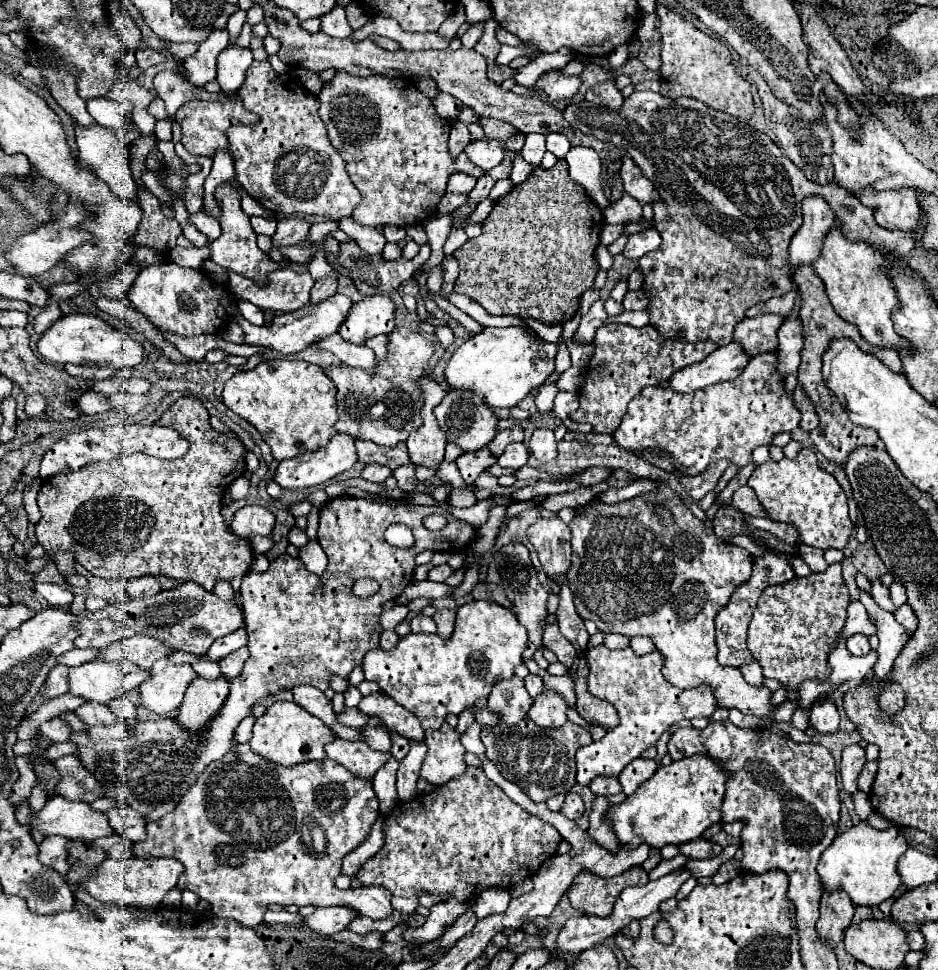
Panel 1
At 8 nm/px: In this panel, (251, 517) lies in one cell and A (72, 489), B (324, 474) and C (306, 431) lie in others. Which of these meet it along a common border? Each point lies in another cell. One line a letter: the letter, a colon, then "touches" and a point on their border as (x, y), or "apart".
A: touches (238, 536)
B: apart
C: apart

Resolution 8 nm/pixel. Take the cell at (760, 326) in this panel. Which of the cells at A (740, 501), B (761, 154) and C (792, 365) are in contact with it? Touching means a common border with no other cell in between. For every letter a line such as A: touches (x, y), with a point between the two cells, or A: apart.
A: apart
B: touches (734, 328)
C: touches (776, 333)

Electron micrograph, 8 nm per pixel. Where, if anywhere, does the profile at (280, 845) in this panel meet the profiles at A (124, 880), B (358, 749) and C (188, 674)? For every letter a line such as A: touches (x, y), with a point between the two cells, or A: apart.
A: touches (166, 857)
B: touches (347, 768)
C: apart

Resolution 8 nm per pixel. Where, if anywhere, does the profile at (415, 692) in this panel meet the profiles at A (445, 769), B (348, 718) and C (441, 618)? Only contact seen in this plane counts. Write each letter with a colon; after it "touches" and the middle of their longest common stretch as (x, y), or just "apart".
A: touches (434, 729)
B: apart
C: touches (452, 631)

